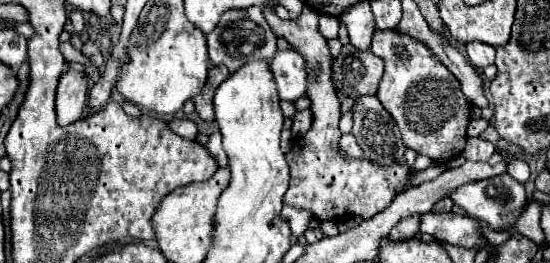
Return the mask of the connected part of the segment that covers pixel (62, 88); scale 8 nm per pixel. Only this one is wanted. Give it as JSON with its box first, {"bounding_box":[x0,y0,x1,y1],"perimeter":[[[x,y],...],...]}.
{"bounding_box":[57,71,87,127],"perimeter":[[[67,71],[57,85],[57,123],[61,127],[75,123],[87,105],[85,73]]]}

